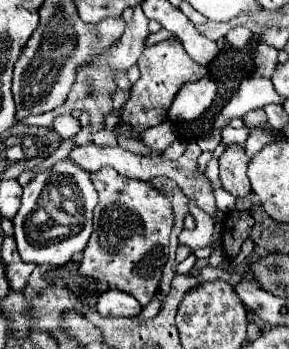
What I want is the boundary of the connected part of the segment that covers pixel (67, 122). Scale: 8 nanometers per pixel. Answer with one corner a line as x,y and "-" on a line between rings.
65,114
65,116
57,116
53,120
53,130
57,134
63,134
63,138
73,138
77,132
79,132
79,120
73,118
71,114

